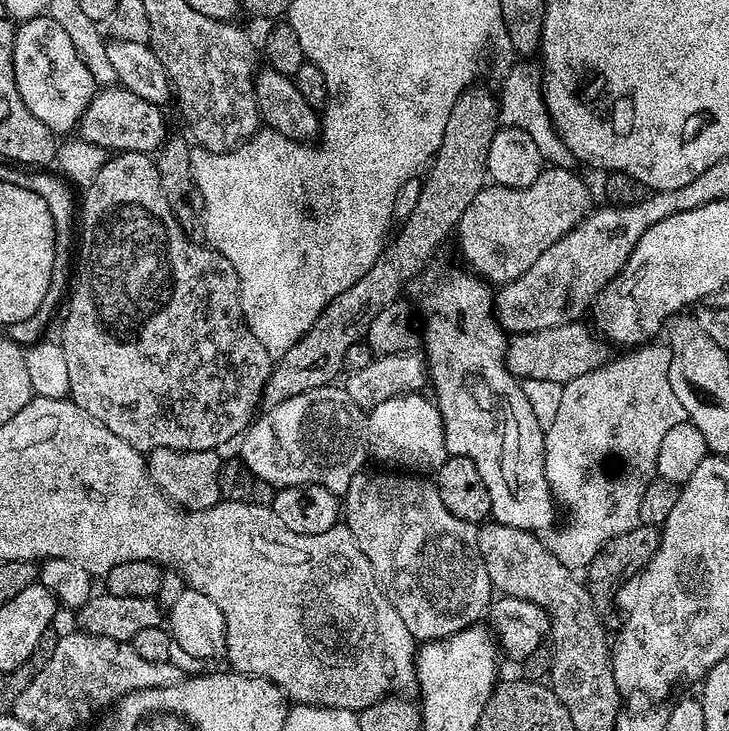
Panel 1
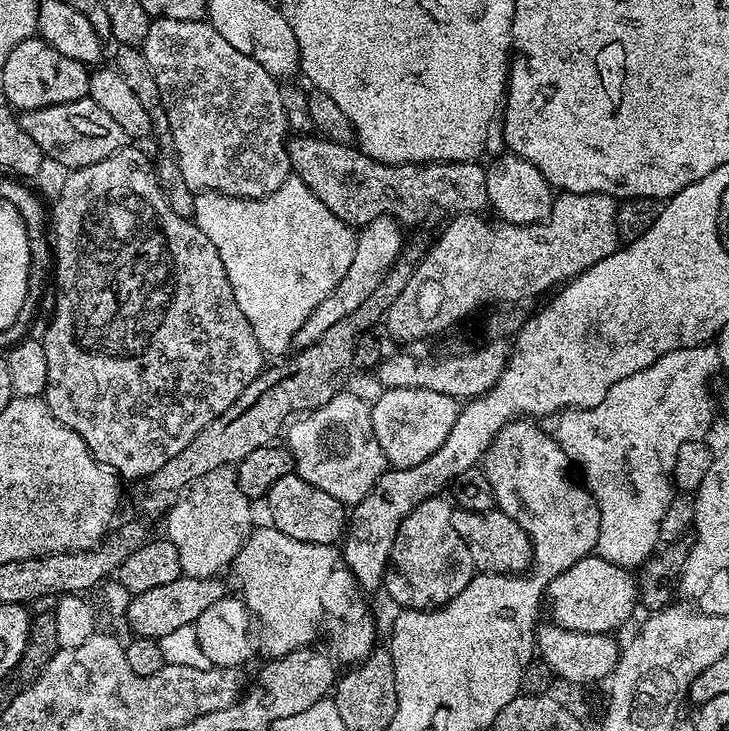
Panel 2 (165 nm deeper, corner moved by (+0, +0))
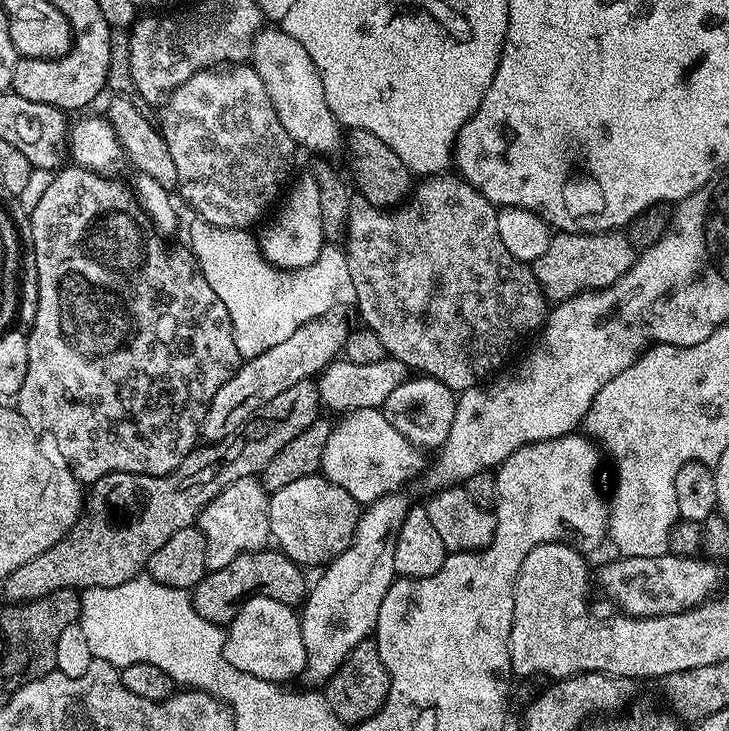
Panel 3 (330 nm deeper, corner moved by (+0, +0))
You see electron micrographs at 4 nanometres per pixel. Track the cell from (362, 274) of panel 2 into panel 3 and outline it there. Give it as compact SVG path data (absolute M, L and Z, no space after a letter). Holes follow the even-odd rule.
M339 311L328 312L325 316L306 322L286 342L278 342L278 346L270 346L262 354L244 360L240 369L235 372L214 394L210 406L200 424L200 436L205 441L215 442L229 436L233 430L240 427L253 412L257 412L270 398L278 398L290 386L299 380L315 377L344 351L344 343L350 331L350 323Z

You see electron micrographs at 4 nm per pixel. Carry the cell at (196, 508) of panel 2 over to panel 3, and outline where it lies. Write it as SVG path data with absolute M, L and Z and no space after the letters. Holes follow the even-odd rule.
M256 476L238 478L238 482L230 482L217 496L200 511L198 527L206 538L208 559L216 568L226 566L239 552L259 552L270 544L270 522L268 521L268 502L270 494L260 485Z

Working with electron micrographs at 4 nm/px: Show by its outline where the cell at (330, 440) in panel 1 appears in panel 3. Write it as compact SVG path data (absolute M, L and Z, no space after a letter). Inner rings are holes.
M359 408L343 413L333 423L320 466L327 480L342 486L361 506L367 506L379 496L401 489L407 480L417 479L426 467L424 456L421 449L390 426L381 409Z

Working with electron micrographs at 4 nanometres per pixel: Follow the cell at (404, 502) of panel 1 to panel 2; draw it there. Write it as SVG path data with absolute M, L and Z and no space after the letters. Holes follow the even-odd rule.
M443 495L431 496L423 500L407 518L400 523L398 534L394 538L392 552L388 555L388 570L384 573L382 581L383 591L388 591L388 596L394 603L405 608L439 608L441 604L449 604L466 586L472 577L477 575L474 562L470 558L470 550L466 550L466 542L454 530L452 525L453 505Z

